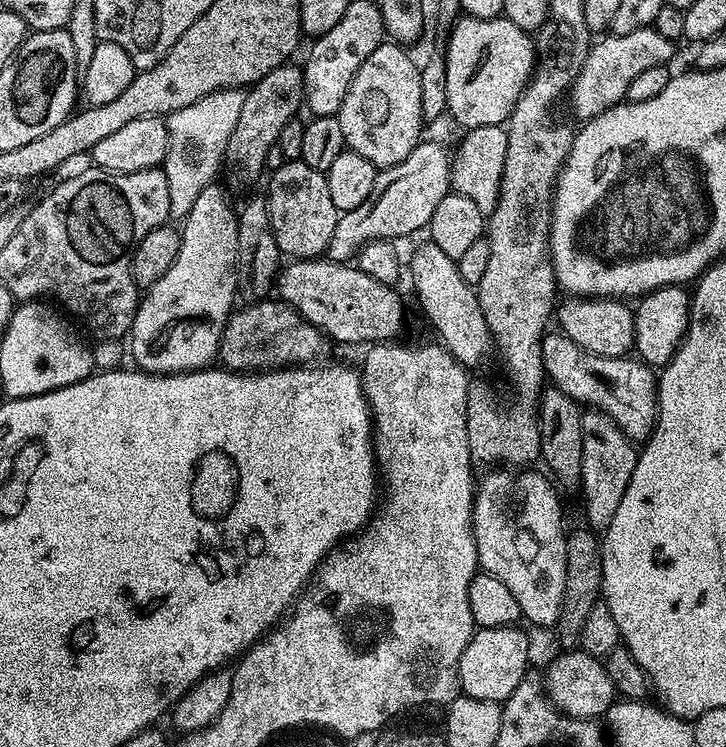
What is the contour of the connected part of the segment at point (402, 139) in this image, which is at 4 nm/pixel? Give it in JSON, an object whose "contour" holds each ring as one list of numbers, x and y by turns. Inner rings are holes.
{"contour":[[385,42,368,55,366,60,358,66,338,113,345,145,351,151,362,154,362,158,366,158,380,170,402,162,402,158,410,154,410,150,416,147,421,139,420,124,425,123,422,114,420,68,400,48,403,47,399,43]]}

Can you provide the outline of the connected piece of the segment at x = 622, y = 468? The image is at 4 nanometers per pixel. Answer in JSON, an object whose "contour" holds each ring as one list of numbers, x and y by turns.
{"contour":[[595,410,583,413,580,488,584,492,584,516,588,519,589,529,603,530,614,522,622,494,626,494,626,486,630,486,630,474,634,474,637,455,637,445,608,415]]}

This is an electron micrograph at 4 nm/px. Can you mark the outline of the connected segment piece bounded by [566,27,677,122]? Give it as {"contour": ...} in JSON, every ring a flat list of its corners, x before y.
{"contour":[[654,27,642,30,630,30,630,34,604,34,600,40,591,45,586,58,581,62,566,100,572,103,572,112,577,121,591,120,593,116,602,114,607,108,621,103,628,95,630,82,645,70,654,66,665,66,668,59,676,52,677,45,670,38,662,38]]}

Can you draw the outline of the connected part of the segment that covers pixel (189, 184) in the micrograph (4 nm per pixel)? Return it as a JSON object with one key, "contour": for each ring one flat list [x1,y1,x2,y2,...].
{"contour":[[223,88,221,92,212,92,177,112,168,113,168,152,164,155,162,167,166,174,166,187,170,190,168,214,173,221,183,221,190,210,194,210,198,194,217,179,220,168,222,172,228,139,242,111,244,93,244,88]]}

